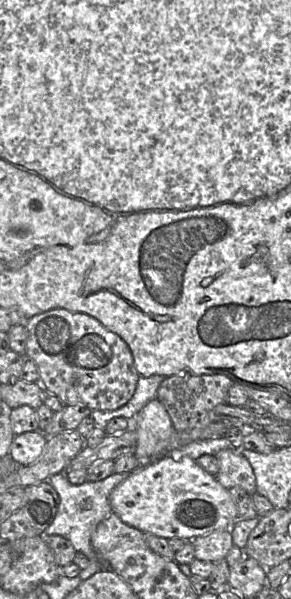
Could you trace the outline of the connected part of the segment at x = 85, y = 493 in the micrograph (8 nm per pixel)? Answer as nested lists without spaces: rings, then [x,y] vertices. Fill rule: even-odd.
[[[64,472],[55,474],[46,480],[56,489],[60,502],[57,514],[45,530],[45,535],[61,535],[67,538],[73,544],[76,552],[85,554],[91,560],[90,565],[82,569],[78,575],[83,581],[103,569],[103,564],[91,545],[91,536],[96,526],[112,513],[110,495],[128,475],[129,473],[114,473],[103,480],[87,481],[81,485],[71,484]]]

